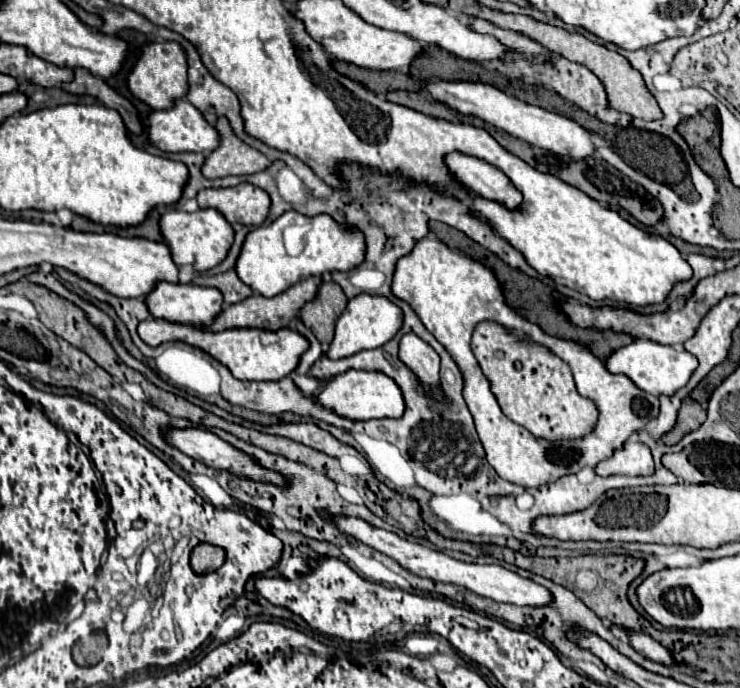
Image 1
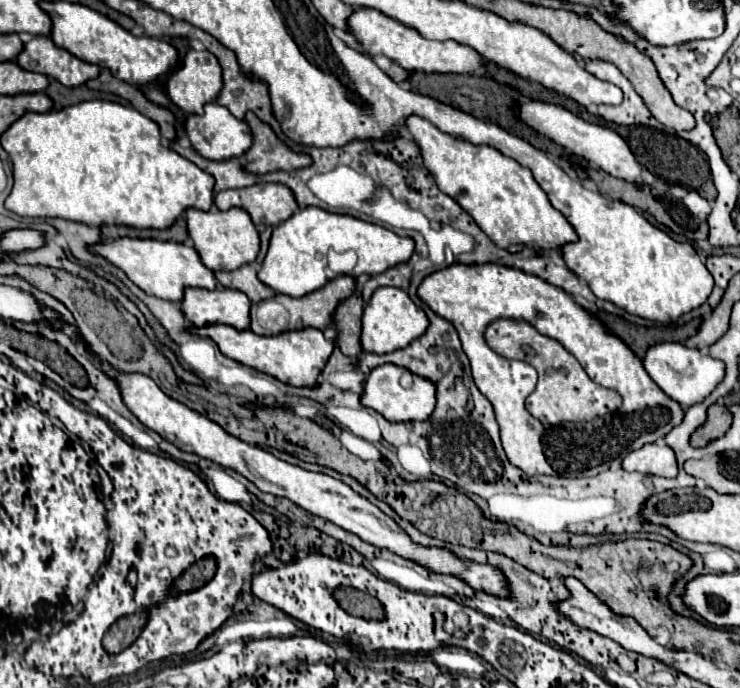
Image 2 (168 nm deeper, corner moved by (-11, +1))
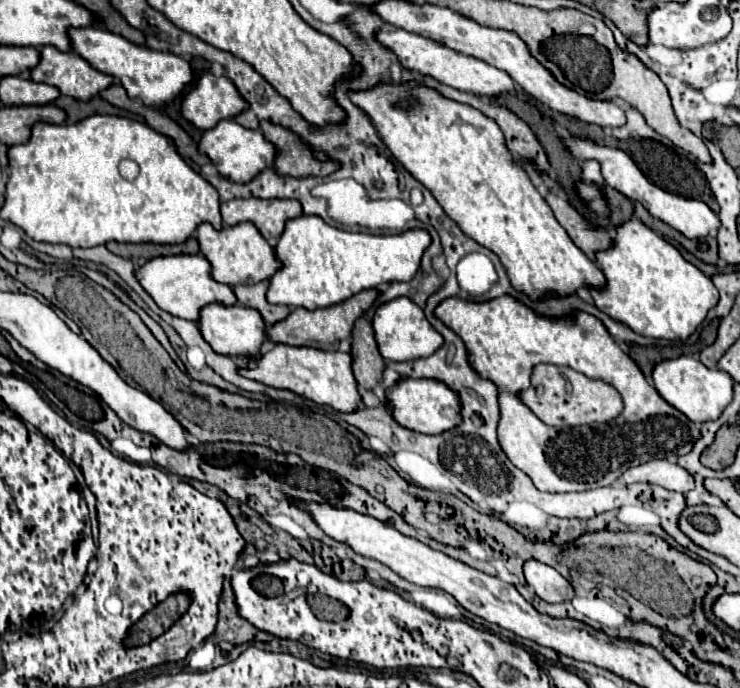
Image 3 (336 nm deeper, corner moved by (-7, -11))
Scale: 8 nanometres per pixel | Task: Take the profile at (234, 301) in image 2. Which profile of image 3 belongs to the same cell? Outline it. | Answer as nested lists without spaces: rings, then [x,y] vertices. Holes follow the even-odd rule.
[[[208,304],[200,312],[200,332],[204,340],[214,348],[214,352],[224,354],[224,356],[242,356],[242,358],[252,358],[260,354],[260,348],[264,340],[268,338],[266,334],[266,324],[254,308],[246,306],[222,306],[222,304]]]

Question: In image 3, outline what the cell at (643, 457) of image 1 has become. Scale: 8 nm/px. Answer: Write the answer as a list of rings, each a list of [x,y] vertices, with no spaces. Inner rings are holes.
[[[650,460],[624,472],[626,482],[648,482],[672,492],[688,492],[694,488],[694,476],[670,460]]]

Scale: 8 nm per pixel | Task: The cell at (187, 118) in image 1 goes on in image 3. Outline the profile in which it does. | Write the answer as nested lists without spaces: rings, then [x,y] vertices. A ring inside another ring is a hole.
[[[220,120],[212,130],[206,130],[198,148],[214,162],[222,176],[240,184],[246,184],[248,180],[252,180],[252,176],[258,176],[262,170],[272,168],[276,158],[276,146],[264,140],[260,130],[244,128],[236,120]]]

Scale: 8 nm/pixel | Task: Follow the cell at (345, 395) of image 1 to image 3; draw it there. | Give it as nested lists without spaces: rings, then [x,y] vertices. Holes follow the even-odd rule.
[[[402,380],[390,392],[390,410],[400,426],[420,434],[442,434],[460,424],[460,396],[440,380]]]

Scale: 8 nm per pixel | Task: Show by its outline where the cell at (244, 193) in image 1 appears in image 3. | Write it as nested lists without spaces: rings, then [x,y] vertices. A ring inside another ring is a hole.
[[[234,198],[222,204],[224,224],[234,226],[240,222],[252,222],[260,234],[272,244],[278,244],[284,224],[302,214],[298,200],[262,200],[262,198]]]

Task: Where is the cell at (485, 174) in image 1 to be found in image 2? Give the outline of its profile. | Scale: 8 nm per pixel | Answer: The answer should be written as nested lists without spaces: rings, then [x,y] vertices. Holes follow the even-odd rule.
[[[410,116],[406,128],[416,138],[424,164],[436,178],[438,188],[452,196],[498,246],[518,252],[536,242],[542,248],[560,250],[566,242],[576,240],[574,228],[548,202],[530,170],[516,160],[490,146],[474,146],[462,138],[444,134],[432,122],[418,116]]]

